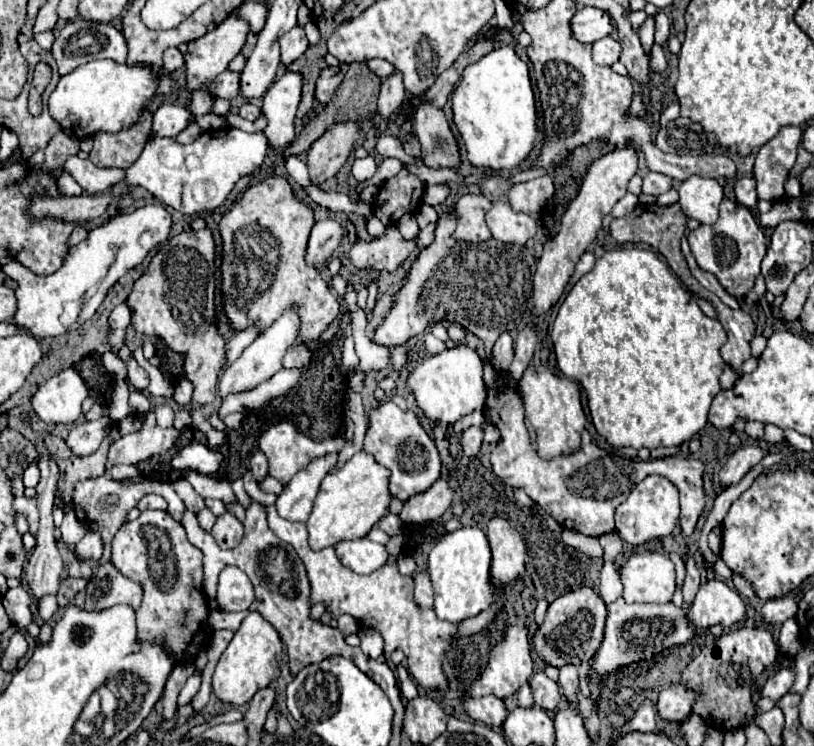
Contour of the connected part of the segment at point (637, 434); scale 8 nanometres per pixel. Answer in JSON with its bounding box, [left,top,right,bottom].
[551,245,727,449]

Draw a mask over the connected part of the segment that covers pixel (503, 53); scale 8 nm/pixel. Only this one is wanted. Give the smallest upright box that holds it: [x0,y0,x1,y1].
[453,47,537,171]

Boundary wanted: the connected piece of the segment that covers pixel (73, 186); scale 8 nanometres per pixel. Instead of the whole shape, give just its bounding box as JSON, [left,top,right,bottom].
[57,171,83,195]

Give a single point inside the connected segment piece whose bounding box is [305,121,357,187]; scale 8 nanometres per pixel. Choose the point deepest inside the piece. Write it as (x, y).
(327, 155)

